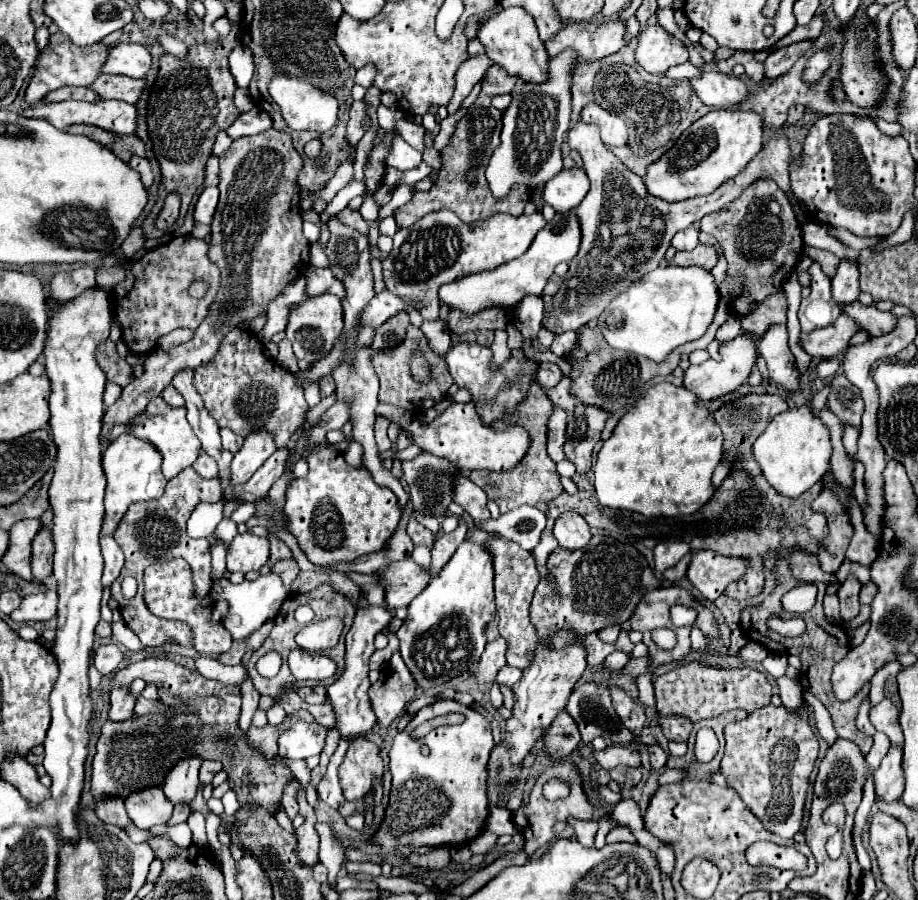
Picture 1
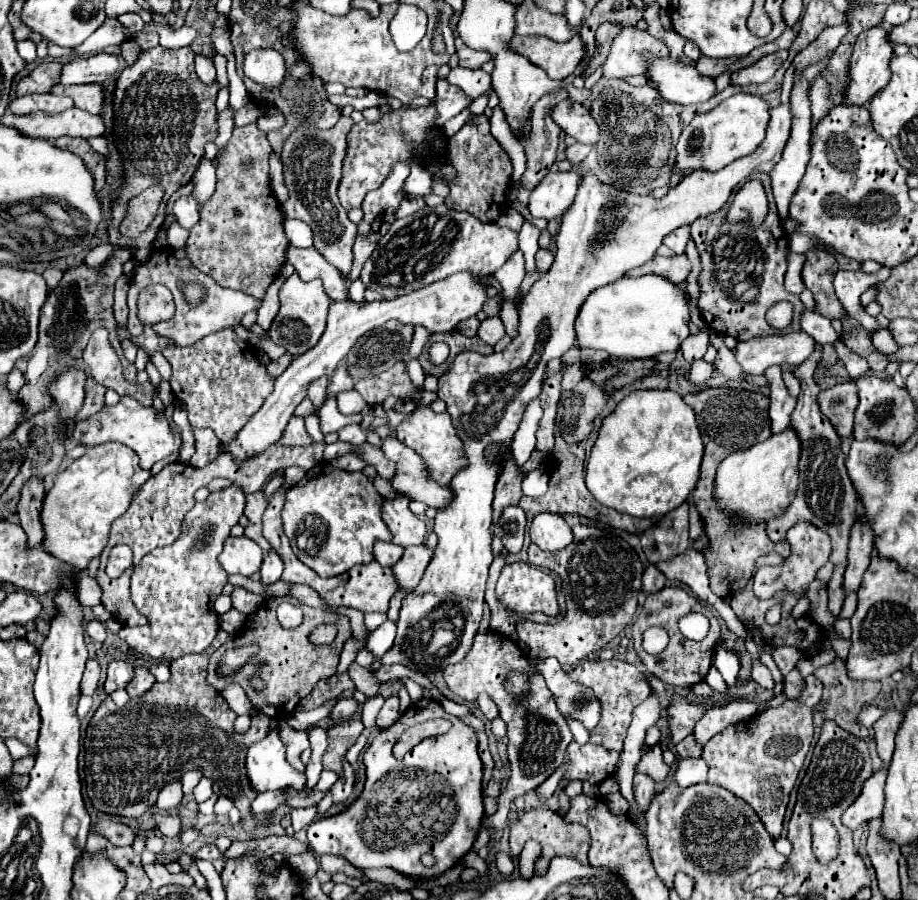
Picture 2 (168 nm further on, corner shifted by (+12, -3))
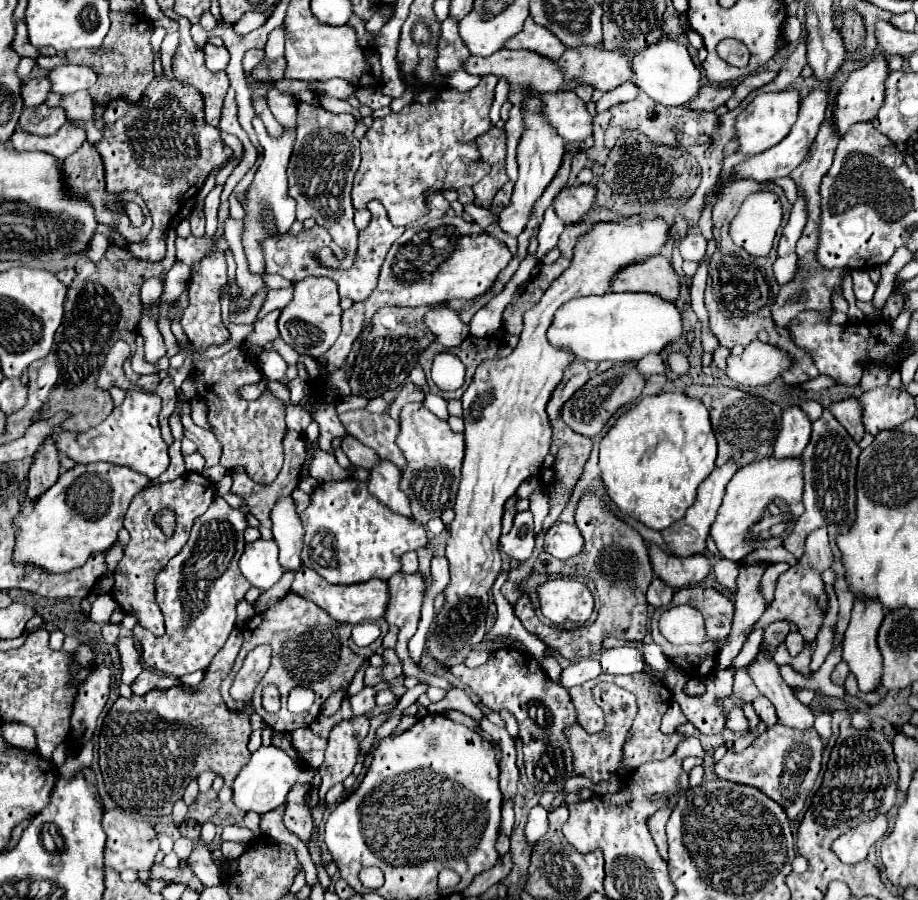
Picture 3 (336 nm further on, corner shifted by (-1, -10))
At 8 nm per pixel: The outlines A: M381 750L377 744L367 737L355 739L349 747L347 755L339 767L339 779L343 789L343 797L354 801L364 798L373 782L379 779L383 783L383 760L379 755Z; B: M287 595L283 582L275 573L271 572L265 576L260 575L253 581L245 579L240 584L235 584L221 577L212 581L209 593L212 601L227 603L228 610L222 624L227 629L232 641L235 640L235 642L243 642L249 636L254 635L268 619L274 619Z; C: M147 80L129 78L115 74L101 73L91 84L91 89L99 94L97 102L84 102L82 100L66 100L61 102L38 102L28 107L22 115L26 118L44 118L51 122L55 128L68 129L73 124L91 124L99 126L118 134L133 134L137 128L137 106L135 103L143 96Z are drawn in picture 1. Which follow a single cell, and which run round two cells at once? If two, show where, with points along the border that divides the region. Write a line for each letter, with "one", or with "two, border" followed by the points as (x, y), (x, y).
A: one
B: one
C: two, border (100, 99), (114, 98), (134, 104)

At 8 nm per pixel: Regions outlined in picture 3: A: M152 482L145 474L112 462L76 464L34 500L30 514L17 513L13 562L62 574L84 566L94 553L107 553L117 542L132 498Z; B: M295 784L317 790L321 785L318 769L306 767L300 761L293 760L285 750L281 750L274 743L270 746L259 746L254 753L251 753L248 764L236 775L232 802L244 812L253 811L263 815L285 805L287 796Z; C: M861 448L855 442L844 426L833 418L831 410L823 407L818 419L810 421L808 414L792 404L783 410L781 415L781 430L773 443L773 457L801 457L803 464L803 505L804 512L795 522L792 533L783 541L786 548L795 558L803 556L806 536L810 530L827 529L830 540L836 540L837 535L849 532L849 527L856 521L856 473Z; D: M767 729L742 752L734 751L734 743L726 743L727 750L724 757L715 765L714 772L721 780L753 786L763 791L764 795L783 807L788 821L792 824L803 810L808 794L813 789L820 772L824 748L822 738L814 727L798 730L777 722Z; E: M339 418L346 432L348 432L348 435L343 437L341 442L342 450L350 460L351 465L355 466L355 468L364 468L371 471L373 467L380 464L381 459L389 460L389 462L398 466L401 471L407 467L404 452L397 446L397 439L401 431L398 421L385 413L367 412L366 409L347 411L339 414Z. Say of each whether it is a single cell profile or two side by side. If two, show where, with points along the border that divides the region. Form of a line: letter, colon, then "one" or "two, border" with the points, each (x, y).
A: one
B: one
C: two, border (811, 421), (810, 436), (800, 454), (801, 456)
D: one
E: two, border (348, 435), (371, 447), (381, 458)

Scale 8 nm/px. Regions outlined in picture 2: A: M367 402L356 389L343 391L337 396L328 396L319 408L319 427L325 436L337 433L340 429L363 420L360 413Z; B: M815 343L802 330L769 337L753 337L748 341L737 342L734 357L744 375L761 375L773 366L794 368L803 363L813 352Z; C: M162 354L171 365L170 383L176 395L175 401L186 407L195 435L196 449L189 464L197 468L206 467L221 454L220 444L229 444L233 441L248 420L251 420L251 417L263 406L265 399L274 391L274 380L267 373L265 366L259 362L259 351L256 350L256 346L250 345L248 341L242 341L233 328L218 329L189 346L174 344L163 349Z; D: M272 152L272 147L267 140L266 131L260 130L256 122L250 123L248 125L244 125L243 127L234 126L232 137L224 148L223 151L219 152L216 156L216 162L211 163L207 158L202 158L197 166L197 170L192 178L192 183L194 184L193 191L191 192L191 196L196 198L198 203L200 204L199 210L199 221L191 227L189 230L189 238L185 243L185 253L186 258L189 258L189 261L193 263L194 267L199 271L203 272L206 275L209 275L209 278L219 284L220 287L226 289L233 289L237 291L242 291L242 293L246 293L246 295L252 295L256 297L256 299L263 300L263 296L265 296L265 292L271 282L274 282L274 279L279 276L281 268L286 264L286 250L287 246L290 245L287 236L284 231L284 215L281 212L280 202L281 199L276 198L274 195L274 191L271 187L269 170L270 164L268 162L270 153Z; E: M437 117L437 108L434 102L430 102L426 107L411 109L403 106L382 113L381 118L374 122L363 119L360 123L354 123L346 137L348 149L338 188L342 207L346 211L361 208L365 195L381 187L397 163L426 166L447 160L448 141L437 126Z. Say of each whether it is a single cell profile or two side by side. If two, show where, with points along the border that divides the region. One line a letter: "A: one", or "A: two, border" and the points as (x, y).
A: two, border (336, 396), (337, 408), (344, 415), (359, 412)
B: one
C: two, border (192, 427), (207, 427), (222, 442)
D: two, border (215, 163), (215, 190), (210, 199), (200, 206)
E: one

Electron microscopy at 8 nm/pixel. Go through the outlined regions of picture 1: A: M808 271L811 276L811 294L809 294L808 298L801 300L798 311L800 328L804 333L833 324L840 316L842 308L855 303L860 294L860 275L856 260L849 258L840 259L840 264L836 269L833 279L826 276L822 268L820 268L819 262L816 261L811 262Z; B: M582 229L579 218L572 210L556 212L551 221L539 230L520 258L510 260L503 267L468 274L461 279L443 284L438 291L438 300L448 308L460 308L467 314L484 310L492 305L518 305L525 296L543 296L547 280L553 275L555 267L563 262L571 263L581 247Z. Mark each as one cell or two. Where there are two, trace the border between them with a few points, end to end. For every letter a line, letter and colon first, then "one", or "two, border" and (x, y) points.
A: two, border (831, 279), (830, 296), (833, 302), (841, 309)
B: one

